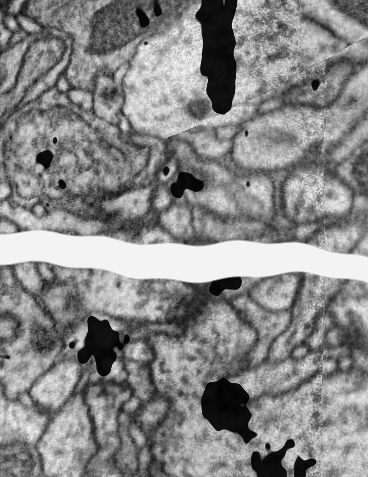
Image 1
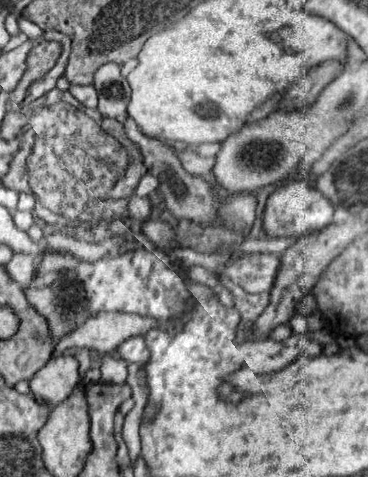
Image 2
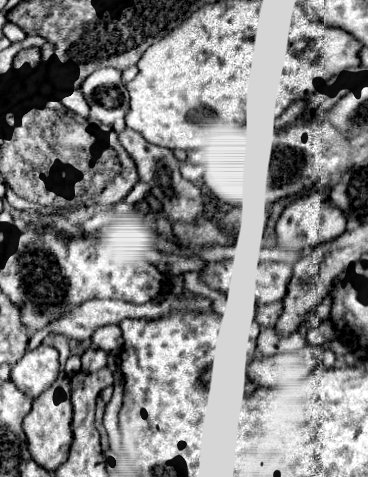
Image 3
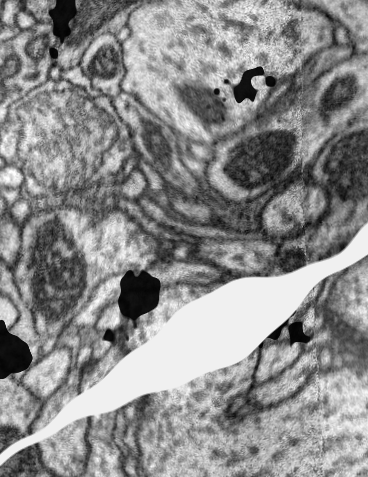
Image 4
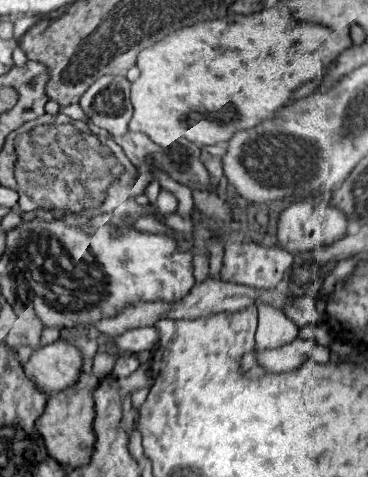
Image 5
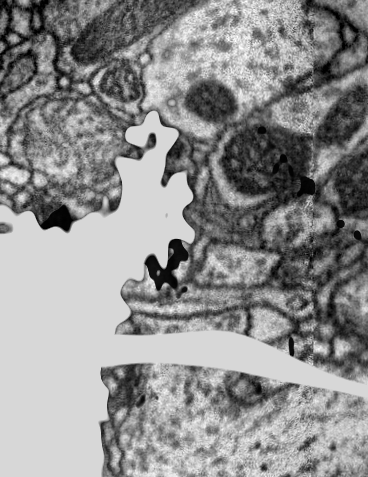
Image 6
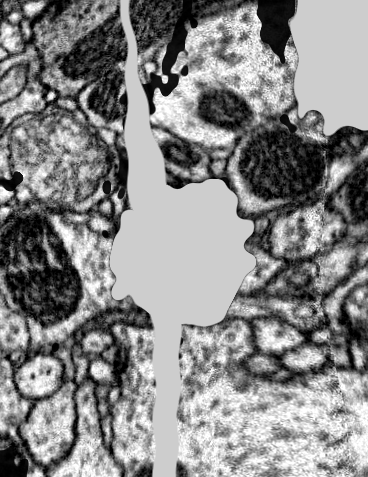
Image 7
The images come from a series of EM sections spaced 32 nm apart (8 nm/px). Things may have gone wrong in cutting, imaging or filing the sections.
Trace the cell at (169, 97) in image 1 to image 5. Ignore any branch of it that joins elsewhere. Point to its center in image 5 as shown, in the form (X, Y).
(218, 82)

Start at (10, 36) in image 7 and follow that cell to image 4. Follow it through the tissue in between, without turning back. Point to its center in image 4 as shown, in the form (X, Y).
(11, 8)

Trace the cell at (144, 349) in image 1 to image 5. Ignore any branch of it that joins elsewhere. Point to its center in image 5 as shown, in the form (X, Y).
(140, 339)

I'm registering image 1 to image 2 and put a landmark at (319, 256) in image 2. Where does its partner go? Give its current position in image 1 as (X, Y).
(340, 245)

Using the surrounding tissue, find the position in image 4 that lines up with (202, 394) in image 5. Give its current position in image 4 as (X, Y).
(194, 426)

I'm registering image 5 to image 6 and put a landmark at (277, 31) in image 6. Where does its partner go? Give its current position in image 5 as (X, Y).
(265, 56)

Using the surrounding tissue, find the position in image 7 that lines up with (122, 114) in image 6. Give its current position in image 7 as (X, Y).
(107, 134)

